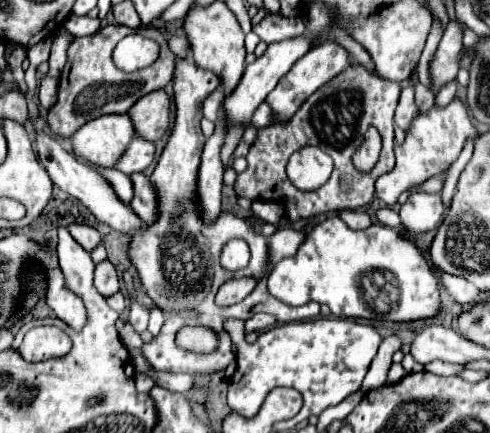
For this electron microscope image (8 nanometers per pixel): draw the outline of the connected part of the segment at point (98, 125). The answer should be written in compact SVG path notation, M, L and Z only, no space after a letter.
M105 114L87 122L71 136L73 152L97 166L115 166L125 146L133 140L135 130L129 114Z

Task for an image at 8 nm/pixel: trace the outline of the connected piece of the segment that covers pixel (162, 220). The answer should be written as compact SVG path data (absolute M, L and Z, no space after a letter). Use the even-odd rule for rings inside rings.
M179 60L175 66L175 76L173 76L173 90L175 90L175 104L177 104L177 118L175 126L171 132L171 138L155 166L155 172L151 174L153 188L157 190L157 198L161 202L161 210L157 210L157 222L153 226L145 226L137 238L131 238L129 244L129 262L135 268L135 274L145 290L145 294L163 310L165 324L159 334L141 348L142 354L156 370L161 372L187 372L187 374L217 374L227 370L227 366L235 360L235 354L231 352L231 336L225 332L223 324L229 318L237 320L247 320L255 314L255 310L261 304L261 312L271 314L277 318L277 322L297 322L297 320L311 320L319 316L319 304L309 302L307 306L301 308L289 308L281 304L279 300L271 298L267 288L265 288L265 258L267 258L267 238L257 234L251 224L231 212L221 212L217 216L217 222L213 226L205 226L201 218L197 218L197 202L191 198L197 196L197 170L201 164L201 150L205 144L205 138L201 134L199 122L201 122L201 104L205 96L209 96L215 88L219 86L219 78L215 74L209 74L201 70L195 64L189 64L187 60ZM241 238L247 242L251 250L251 260L247 268L227 272L219 264L219 254L221 254L221 244ZM239 276L261 276L261 282L257 284L255 292L249 294L243 302L229 306L229 308L219 308L215 304L215 294L219 286L229 280L229 278L239 278ZM181 312L195 312L197 316L191 316L195 324L209 324L213 330L221 334L219 338L219 348L213 354L207 356L197 356L191 352L183 352L181 348L175 346L175 334L181 326L187 324L187 318L181 316Z

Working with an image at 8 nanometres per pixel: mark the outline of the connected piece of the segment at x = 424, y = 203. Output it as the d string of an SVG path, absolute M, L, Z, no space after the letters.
M415 192L401 206L401 224L409 234L427 234L435 230L443 218L441 194Z

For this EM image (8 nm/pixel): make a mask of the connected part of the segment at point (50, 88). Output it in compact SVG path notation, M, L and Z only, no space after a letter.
M43 76L39 84L39 102L43 108L51 108L53 102L57 100L57 78Z

